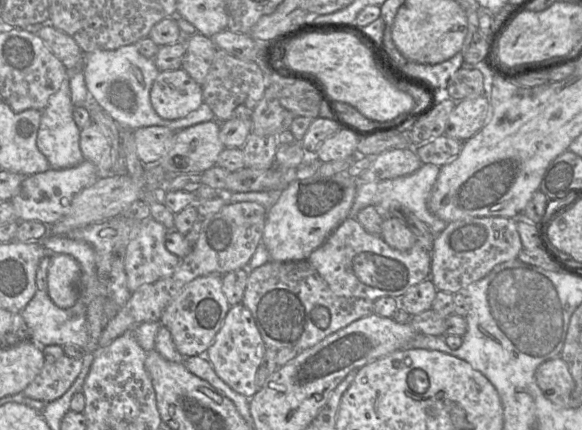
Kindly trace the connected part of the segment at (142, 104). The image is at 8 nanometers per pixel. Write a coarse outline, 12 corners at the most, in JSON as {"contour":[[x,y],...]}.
{"contour":[[135,44],[96,50],[70,72],[71,101],[88,92],[121,129],[173,132],[218,121],[206,103],[178,120],[150,102],[159,74]]}

